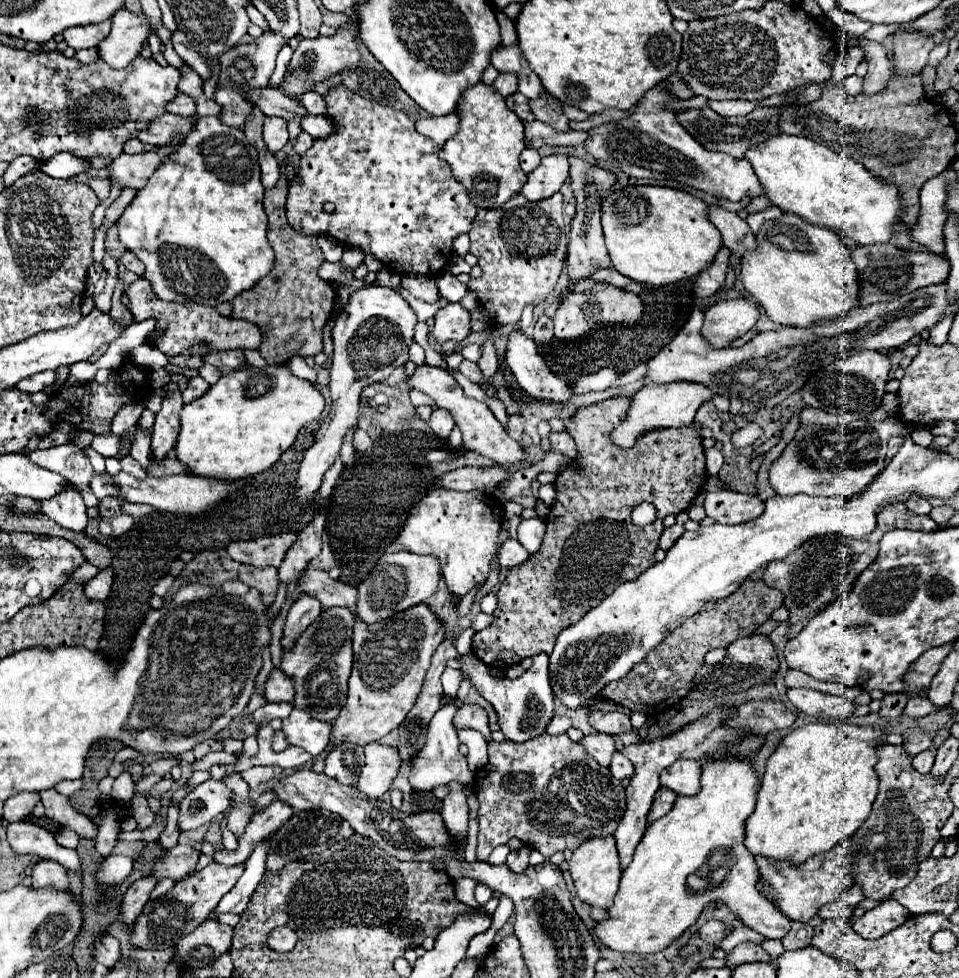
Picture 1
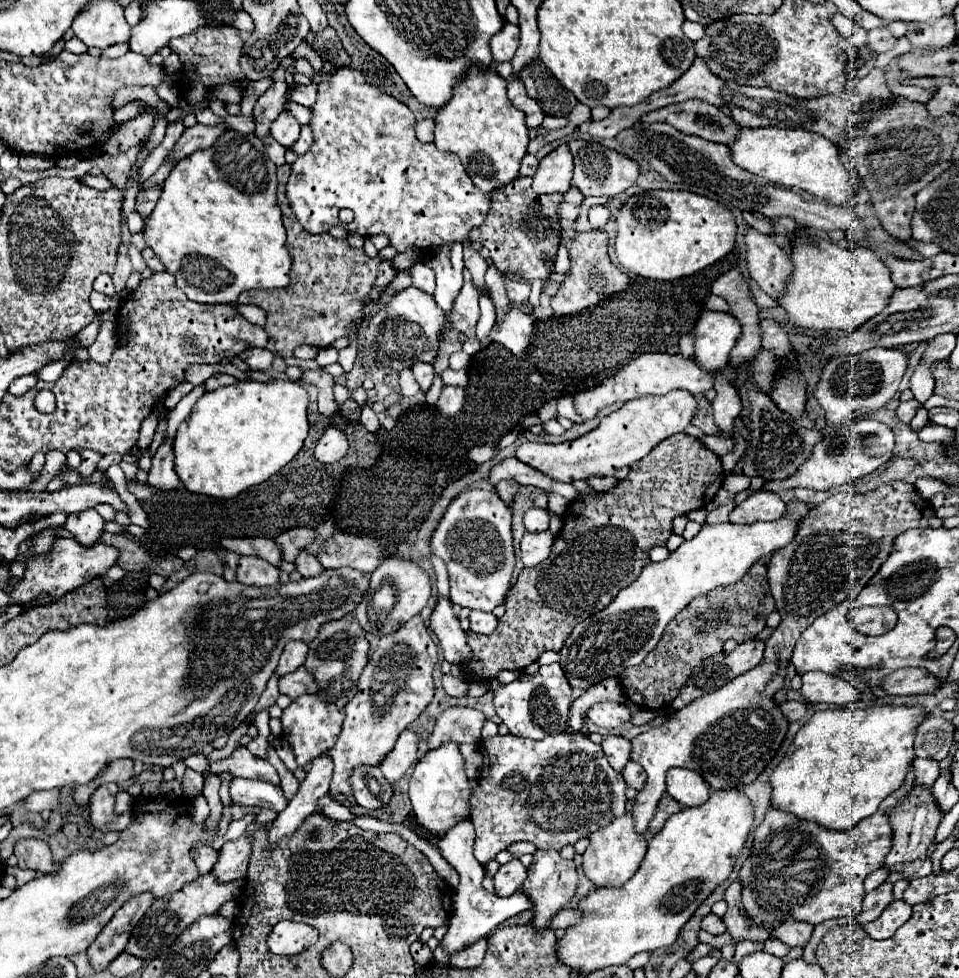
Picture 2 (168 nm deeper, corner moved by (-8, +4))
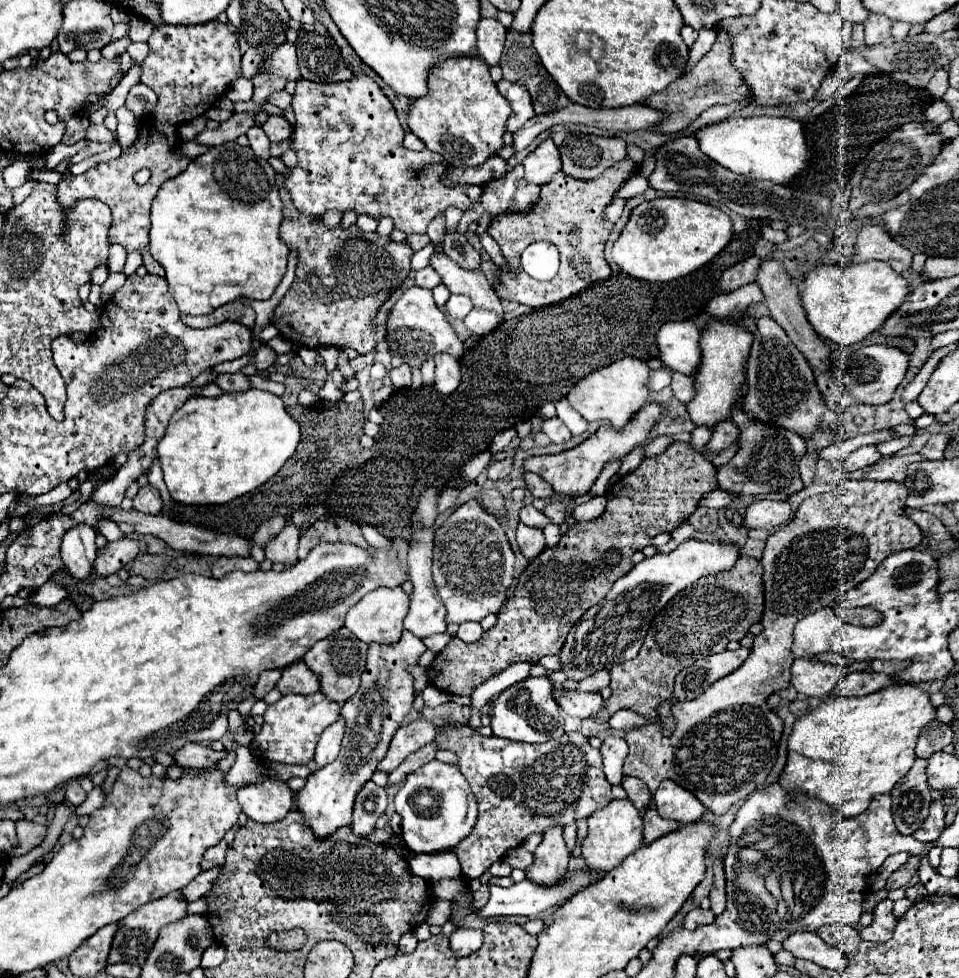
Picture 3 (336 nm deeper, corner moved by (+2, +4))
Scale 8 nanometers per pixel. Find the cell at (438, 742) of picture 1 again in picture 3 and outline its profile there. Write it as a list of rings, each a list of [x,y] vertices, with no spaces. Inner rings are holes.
[[[438,759],[422,765],[412,775],[406,777],[404,785],[400,787],[394,799],[394,807],[396,813],[402,817],[402,837],[414,853],[454,849],[470,833],[478,815],[476,799],[472,797],[468,781],[460,773],[460,769],[456,765],[440,763]],[[422,789],[428,789],[436,797],[436,809],[430,809],[430,813],[422,813],[414,807],[414,799],[420,795]]]

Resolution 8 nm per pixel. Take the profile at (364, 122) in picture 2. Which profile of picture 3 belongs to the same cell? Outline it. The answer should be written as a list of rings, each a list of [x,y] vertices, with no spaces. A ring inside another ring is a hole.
[[[354,75],[352,81],[336,83],[314,83],[300,79],[296,83],[292,109],[296,117],[294,125],[294,145],[298,153],[298,165],[284,171],[284,187],[296,205],[296,211],[308,217],[320,219],[326,211],[354,211],[356,215],[370,215],[376,221],[382,217],[392,217],[394,229],[406,235],[424,235],[430,221],[444,215],[448,207],[458,207],[468,211],[482,197],[482,187],[478,185],[444,185],[440,177],[448,173],[448,163],[440,153],[434,151],[408,151],[402,147],[402,127],[396,109],[382,93],[382,89],[366,75]]]

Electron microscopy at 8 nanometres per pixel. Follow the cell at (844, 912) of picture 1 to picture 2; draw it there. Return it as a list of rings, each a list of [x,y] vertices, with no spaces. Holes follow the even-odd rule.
[[[882,883],[878,889],[874,889],[872,893],[866,895],[866,901],[864,901],[864,911],[862,915],[858,917],[858,923],[860,925],[866,925],[870,921],[874,921],[884,909],[888,903],[894,901],[894,895],[892,895],[892,883]]]

